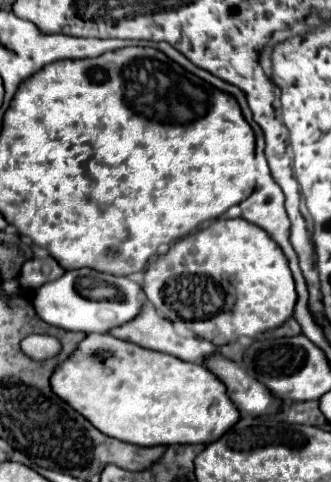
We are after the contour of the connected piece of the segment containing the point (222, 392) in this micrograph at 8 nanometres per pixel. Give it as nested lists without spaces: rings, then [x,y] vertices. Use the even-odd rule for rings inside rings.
[[[88,334],[70,354],[70,358],[66,358],[64,364],[56,366],[50,378],[50,386],[60,400],[68,402],[102,434],[138,446],[210,444],[240,420],[240,414],[228,398],[224,384],[220,384],[220,380],[216,380],[216,376],[212,376],[212,372],[208,372],[202,364],[184,362],[170,354],[148,350],[110,334]],[[102,366],[108,366],[112,372],[102,372]]]

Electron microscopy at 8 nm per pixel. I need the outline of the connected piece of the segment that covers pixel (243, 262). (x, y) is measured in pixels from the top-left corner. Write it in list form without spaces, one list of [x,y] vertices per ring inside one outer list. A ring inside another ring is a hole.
[[[218,218],[216,222],[212,222],[210,226],[202,228],[200,232],[196,232],[194,236],[186,236],[182,240],[178,240],[174,246],[170,246],[170,250],[164,254],[164,256],[158,256],[146,270],[144,274],[144,284],[142,284],[142,290],[146,294],[146,298],[164,314],[164,318],[168,318],[174,326],[184,326],[186,330],[194,332],[196,336],[202,336],[204,340],[212,342],[214,346],[222,346],[222,344],[228,344],[232,340],[238,340],[240,336],[248,336],[248,338],[254,338],[256,334],[260,332],[268,332],[268,330],[274,330],[278,326],[282,326],[290,316],[292,316],[292,304],[296,302],[296,290],[294,290],[294,280],[292,280],[292,274],[288,272],[288,262],[286,262],[286,256],[282,254],[280,246],[268,236],[268,232],[264,232],[260,226],[256,224],[250,224],[248,220],[244,218],[234,218],[234,220],[224,220],[224,218]]]

